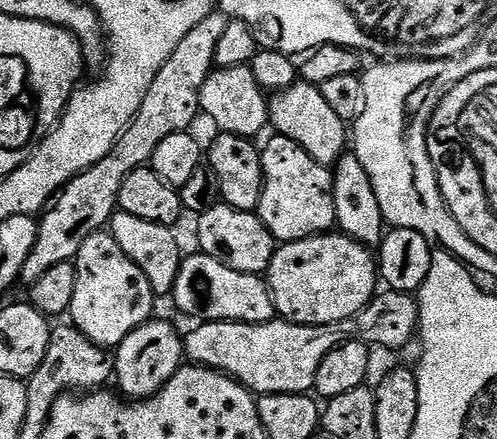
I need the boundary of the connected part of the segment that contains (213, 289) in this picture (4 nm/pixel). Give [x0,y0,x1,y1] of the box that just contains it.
[173,255,276,324]

